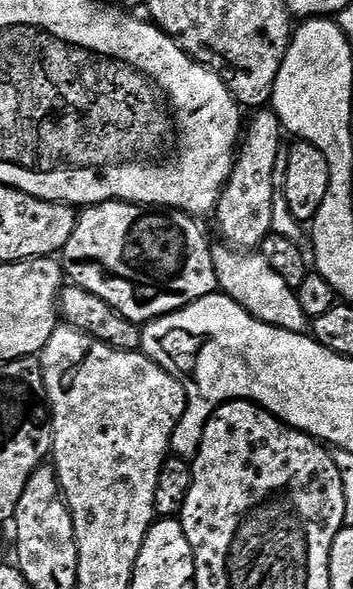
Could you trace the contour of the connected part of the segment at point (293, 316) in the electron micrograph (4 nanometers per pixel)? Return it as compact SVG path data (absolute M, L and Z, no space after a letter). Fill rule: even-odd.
M220 242L220 245L212 248L212 261L219 291L238 302L238 306L242 306L254 318L291 332L304 332L309 327L310 317L302 310L302 302L298 302L295 291L286 286L286 281L270 267L266 258L255 251L237 250Z

